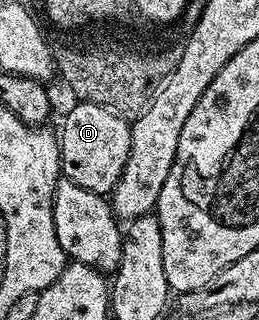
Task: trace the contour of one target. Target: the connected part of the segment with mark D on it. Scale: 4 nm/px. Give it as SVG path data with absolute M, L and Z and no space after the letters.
M82 101L74 104L63 119L63 128L58 128L59 170L62 178L81 185L104 197L121 181L125 163L129 161L131 144L131 123L123 116L105 109L105 105L93 105Z

